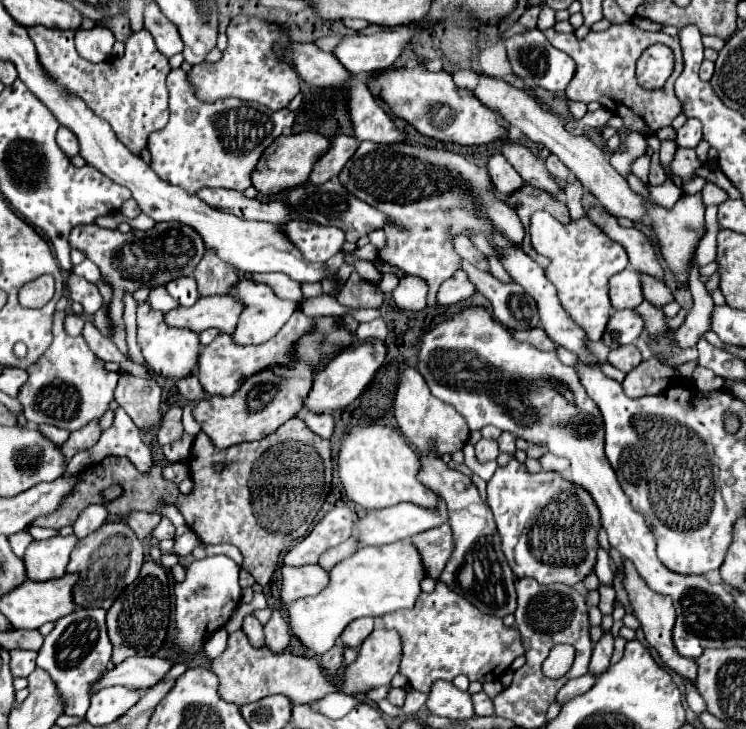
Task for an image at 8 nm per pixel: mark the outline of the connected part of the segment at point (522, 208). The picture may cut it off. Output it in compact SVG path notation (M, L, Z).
M522 185L518 191L508 195L504 201L506 201L508 207L518 211L518 217L520 217L526 231L528 231L530 215L536 209L544 209L544 211L552 213L552 217L556 217L558 221L570 221L568 207L566 207L566 203L562 199L554 199L548 191L532 187L532 185Z

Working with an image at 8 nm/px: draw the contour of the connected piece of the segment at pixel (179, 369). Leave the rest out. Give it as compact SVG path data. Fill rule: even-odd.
M148 303L138 305L138 345L146 363L152 367L156 375L176 381L176 379L190 377L198 369L198 355L202 351L198 333L190 329L168 327L166 323L162 323L162 313L150 309Z

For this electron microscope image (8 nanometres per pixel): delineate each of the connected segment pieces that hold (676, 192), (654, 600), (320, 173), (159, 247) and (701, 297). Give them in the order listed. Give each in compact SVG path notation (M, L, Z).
M664 181L662 185L648 185L648 189L650 189L650 195L652 195L652 199L658 203L658 205L662 205L662 207L672 207L676 201L678 201L678 197L680 197L680 187L676 187L672 181Z
M624 561L624 573L626 573L626 579L624 579L624 587L628 591L628 597L630 597L630 603L634 607L634 613L642 625L642 631L644 631L644 637L646 641L658 651L662 663L676 671L682 679L690 681L692 685L696 685L696 677L698 677L698 665L694 659L688 659L688 657L682 657L676 649L674 649L674 641L672 641L672 627L674 627L674 621L676 621L676 611L674 611L674 603L670 597L666 595L660 595L656 591L652 591L650 587L646 587L646 581L638 575L636 567L628 561Z
M334 135L330 139L330 149L318 159L318 163L314 163L314 169L310 173L310 183L314 185L322 185L326 181L330 181L332 177L336 177L342 167L346 165L346 161L356 153L358 149L358 141L350 135Z
M94 223L78 225L70 231L70 247L84 251L86 257L98 265L102 273L102 281L110 285L112 299L110 299L108 321L112 327L112 341L116 343L116 347L126 359L130 359L130 355L128 355L128 345L126 345L126 325L122 319L122 313L124 313L122 297L126 293L134 293L140 287L166 285L172 279L192 275L206 251L202 237L192 227L184 227L184 223L180 225L178 223L156 223L150 231L132 229L128 233L120 233L118 229L102 229Z
M695 259L691 262L688 287L693 297L693 307L688 311L684 323L674 331L670 329L670 337L676 339L678 347L694 347L702 333L710 329L710 311L714 309L714 301L708 295L705 284L698 279L698 263Z

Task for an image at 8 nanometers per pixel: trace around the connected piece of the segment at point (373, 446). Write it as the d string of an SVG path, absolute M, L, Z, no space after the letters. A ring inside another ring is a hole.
M384 425L352 427L342 441L338 475L348 493L348 499L364 509L384 509L398 503L414 503L424 509L438 505L438 495L428 491L418 479L420 455L406 443L402 433Z

